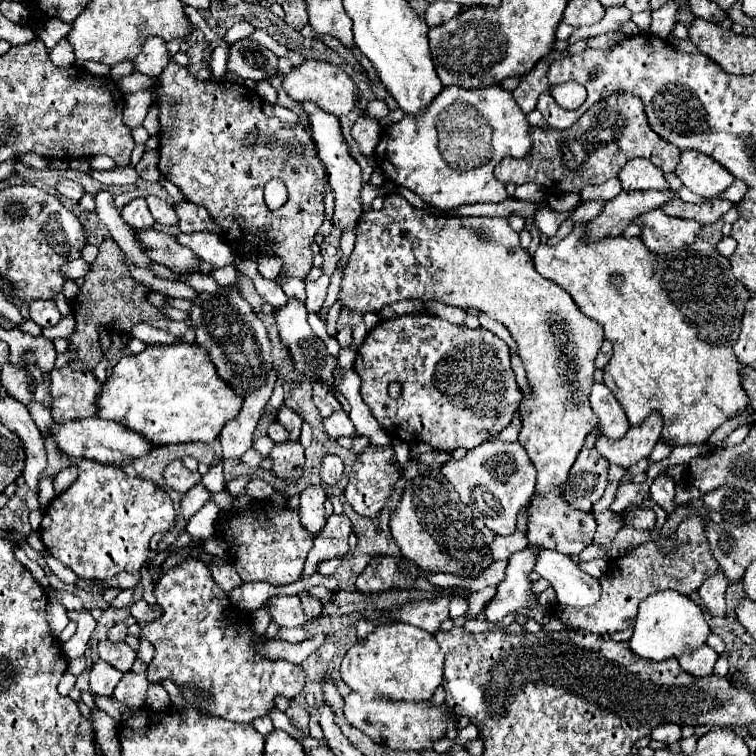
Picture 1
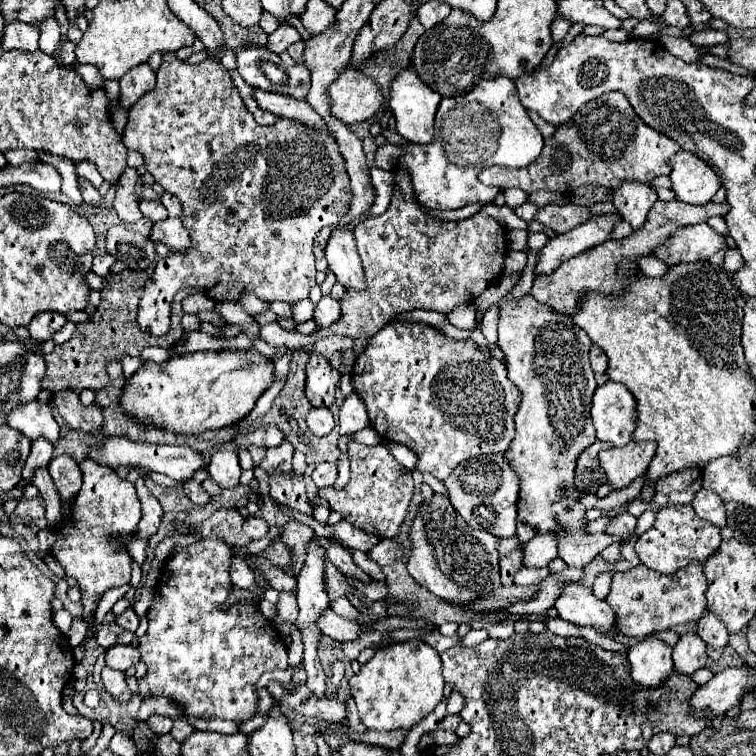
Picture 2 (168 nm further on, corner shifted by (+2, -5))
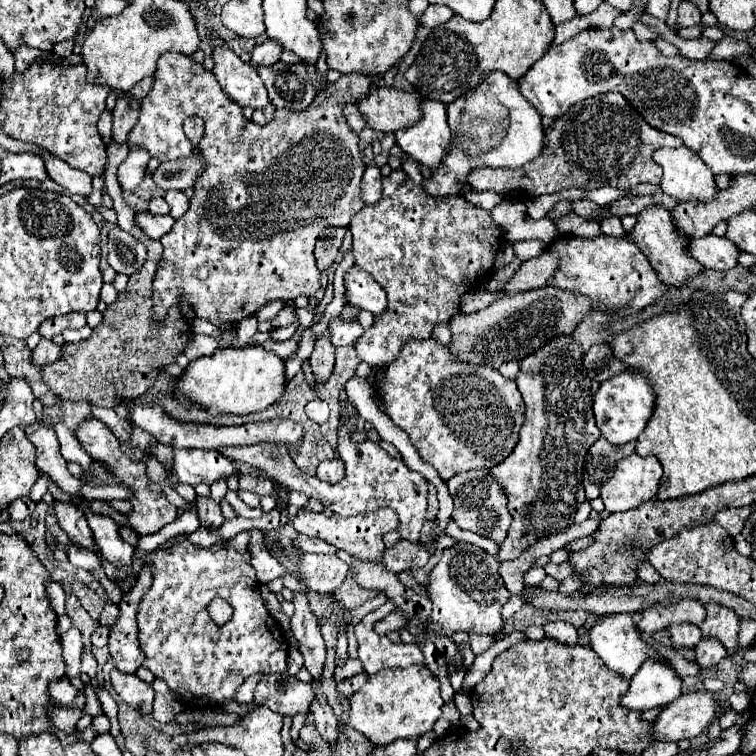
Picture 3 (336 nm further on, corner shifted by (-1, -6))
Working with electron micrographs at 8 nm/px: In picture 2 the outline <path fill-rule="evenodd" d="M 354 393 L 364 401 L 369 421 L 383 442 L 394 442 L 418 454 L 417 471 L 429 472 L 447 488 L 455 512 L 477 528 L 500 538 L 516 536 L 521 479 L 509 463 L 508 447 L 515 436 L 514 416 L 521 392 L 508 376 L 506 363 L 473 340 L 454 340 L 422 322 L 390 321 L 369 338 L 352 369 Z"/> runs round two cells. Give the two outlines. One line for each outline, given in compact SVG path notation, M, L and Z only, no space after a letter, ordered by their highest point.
M390 321L369 338L352 369L354 393L364 401L369 421L383 442L394 442L418 454L417 471L429 472L440 481L466 460L508 451L515 436L514 416L521 392L508 376L506 363L473 340L454 340L422 322Z
M507 451L484 454L466 460L443 482L455 512L472 528L491 532L492 535L503 539L516 536L521 479L519 473L509 463Z

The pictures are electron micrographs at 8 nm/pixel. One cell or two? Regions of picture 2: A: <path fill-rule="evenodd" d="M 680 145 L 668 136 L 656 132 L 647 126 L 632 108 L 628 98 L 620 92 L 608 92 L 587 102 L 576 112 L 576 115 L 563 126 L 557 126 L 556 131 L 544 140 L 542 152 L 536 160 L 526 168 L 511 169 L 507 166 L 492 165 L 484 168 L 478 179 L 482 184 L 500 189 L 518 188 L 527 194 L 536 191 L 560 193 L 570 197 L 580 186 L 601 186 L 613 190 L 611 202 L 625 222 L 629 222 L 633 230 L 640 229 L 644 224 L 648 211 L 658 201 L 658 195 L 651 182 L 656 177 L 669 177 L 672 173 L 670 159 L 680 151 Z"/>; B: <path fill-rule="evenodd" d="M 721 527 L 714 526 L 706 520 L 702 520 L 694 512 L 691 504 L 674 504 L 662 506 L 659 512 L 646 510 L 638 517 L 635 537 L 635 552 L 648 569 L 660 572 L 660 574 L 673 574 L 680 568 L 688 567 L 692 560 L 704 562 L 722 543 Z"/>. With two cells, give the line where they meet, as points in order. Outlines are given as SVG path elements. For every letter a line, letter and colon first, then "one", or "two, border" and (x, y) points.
A: two, border (650, 184), (638, 179), (625, 178), (613, 190)
B: two, border (657, 513), (651, 526), (636, 536)

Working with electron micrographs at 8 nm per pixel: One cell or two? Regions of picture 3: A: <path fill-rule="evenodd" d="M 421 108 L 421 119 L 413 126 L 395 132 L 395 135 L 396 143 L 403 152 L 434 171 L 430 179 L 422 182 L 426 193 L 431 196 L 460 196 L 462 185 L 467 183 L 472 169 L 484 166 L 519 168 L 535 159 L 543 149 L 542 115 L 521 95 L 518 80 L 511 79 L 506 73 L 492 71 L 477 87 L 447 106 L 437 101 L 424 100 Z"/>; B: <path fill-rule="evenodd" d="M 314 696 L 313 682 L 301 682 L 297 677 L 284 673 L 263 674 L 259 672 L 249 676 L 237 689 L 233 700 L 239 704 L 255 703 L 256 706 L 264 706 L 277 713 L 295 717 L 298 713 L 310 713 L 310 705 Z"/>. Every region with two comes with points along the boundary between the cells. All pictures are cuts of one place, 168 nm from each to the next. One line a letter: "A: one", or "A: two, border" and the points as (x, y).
A: two, border (446, 106), (445, 114), (451, 133), (449, 151), (441, 164), (433, 170)
B: two, border (264, 674), (254, 687), (252, 701)

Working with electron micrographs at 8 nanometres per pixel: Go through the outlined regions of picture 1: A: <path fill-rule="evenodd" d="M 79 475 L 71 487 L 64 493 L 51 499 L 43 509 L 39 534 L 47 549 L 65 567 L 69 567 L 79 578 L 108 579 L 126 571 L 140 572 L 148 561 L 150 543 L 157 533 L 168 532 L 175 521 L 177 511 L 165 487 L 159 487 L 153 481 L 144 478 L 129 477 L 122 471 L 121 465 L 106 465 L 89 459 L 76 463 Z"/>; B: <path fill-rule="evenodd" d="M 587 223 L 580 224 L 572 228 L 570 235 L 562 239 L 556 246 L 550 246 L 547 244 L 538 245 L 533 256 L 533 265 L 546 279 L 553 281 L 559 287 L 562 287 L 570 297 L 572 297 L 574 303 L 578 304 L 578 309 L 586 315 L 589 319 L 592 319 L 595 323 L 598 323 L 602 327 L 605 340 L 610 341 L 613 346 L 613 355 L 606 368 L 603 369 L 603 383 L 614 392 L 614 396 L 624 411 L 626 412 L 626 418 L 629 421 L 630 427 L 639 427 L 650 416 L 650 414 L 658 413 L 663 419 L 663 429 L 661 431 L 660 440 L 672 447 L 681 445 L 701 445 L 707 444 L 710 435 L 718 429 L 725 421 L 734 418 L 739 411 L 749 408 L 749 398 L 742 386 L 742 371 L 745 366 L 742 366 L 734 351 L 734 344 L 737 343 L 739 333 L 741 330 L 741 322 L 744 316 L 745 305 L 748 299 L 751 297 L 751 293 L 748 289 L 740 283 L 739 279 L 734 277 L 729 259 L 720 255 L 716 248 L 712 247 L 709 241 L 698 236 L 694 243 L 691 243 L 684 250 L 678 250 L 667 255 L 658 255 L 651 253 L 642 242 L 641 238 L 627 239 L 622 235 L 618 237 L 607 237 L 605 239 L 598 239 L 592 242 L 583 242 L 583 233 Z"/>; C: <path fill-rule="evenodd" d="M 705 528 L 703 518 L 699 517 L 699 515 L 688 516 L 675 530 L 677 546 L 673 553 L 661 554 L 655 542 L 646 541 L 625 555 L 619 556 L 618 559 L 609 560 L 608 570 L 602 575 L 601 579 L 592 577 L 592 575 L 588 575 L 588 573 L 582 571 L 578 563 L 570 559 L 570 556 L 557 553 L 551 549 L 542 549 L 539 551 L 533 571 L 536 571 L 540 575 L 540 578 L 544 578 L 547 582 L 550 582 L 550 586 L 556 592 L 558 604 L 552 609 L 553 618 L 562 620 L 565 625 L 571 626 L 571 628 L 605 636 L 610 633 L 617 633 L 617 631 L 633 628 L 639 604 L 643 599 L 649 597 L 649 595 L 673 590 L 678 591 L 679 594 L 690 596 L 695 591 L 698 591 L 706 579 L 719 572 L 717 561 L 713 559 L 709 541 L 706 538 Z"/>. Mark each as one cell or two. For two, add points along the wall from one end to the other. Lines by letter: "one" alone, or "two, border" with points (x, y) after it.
A: one
B: one
C: two, border (601, 579), (599, 599), (592, 605), (576, 607), (558, 604)

